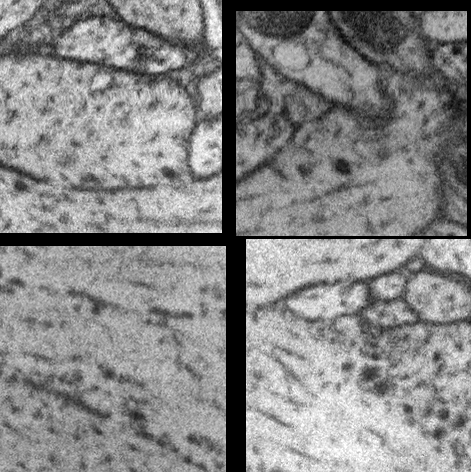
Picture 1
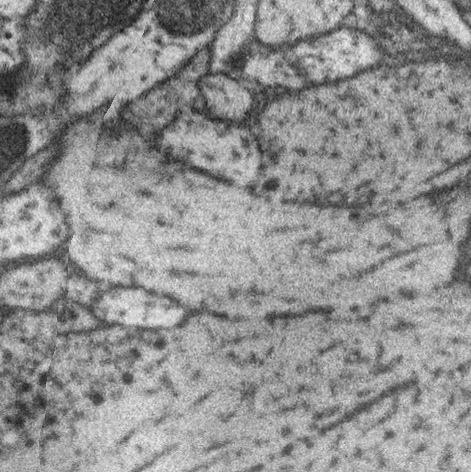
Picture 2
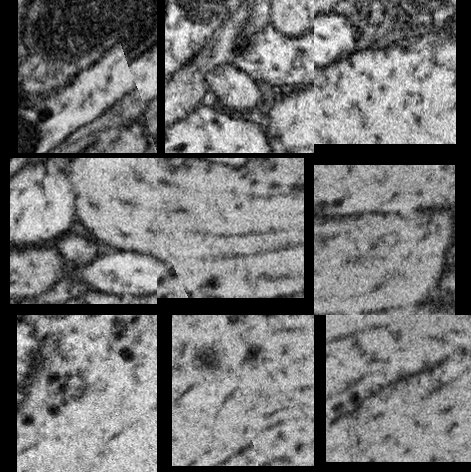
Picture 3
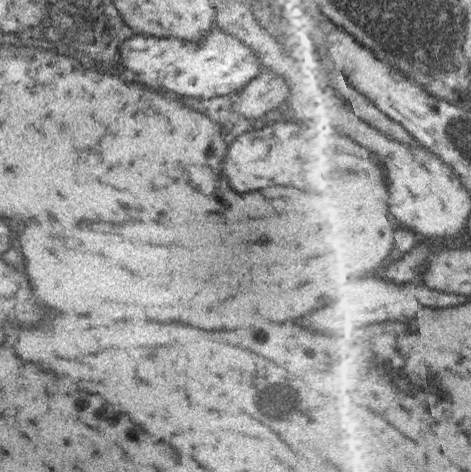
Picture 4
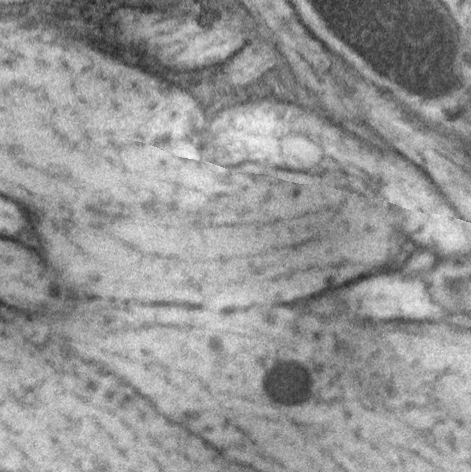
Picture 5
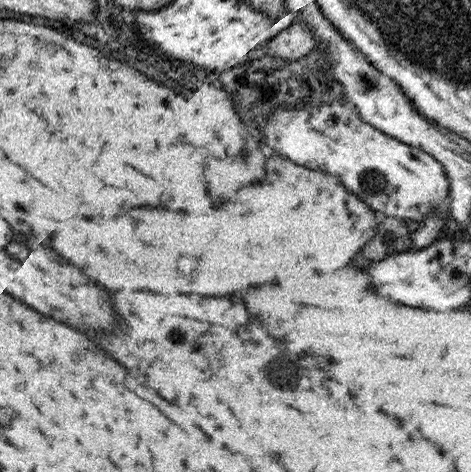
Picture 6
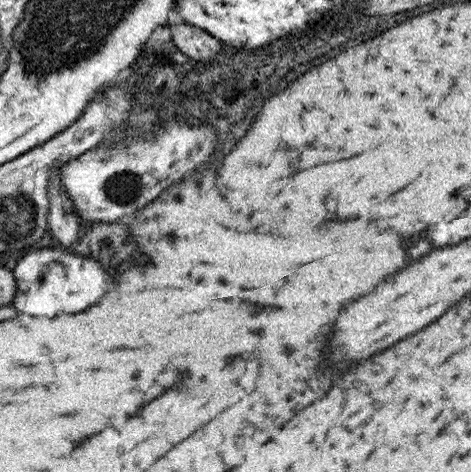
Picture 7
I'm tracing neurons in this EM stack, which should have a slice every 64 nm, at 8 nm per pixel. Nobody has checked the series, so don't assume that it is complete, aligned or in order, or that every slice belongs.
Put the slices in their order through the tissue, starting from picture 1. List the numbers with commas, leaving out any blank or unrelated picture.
1, 2, 3, 4, 5, 6, 7

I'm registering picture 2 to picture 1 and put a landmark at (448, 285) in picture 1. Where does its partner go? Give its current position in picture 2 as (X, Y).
(35, 272)

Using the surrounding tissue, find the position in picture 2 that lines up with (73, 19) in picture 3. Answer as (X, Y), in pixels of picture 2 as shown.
(63, 24)

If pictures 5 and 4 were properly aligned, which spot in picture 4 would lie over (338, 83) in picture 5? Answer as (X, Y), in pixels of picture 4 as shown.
(347, 64)

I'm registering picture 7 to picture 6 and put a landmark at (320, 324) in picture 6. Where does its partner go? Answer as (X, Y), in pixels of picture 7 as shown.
(145, 338)

